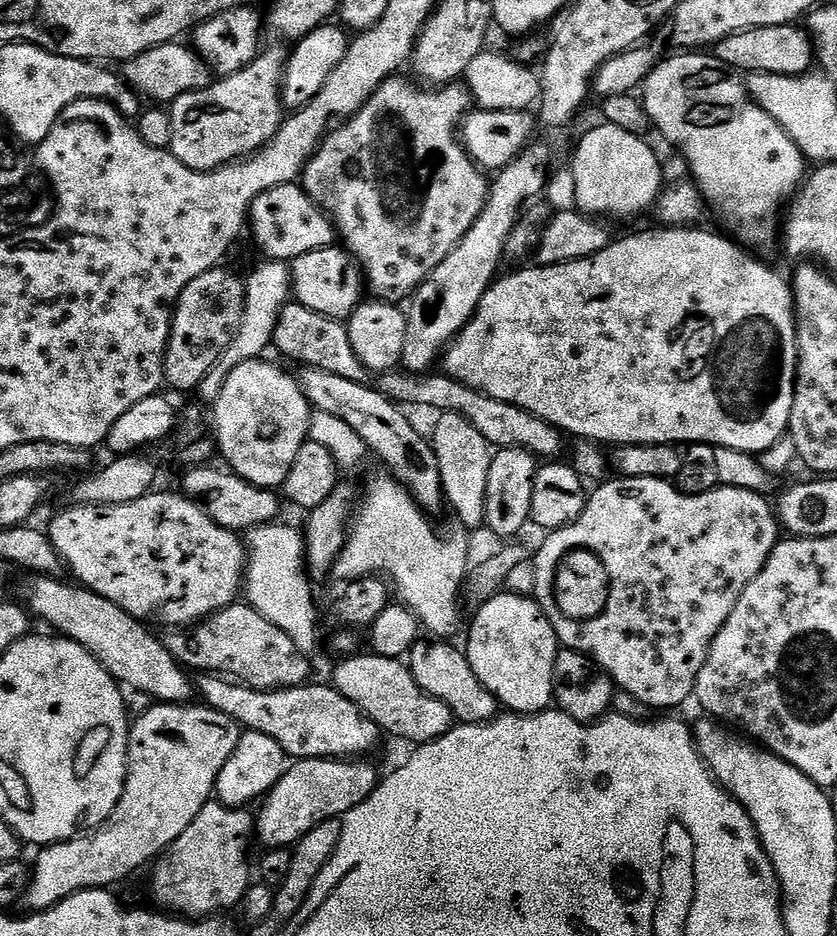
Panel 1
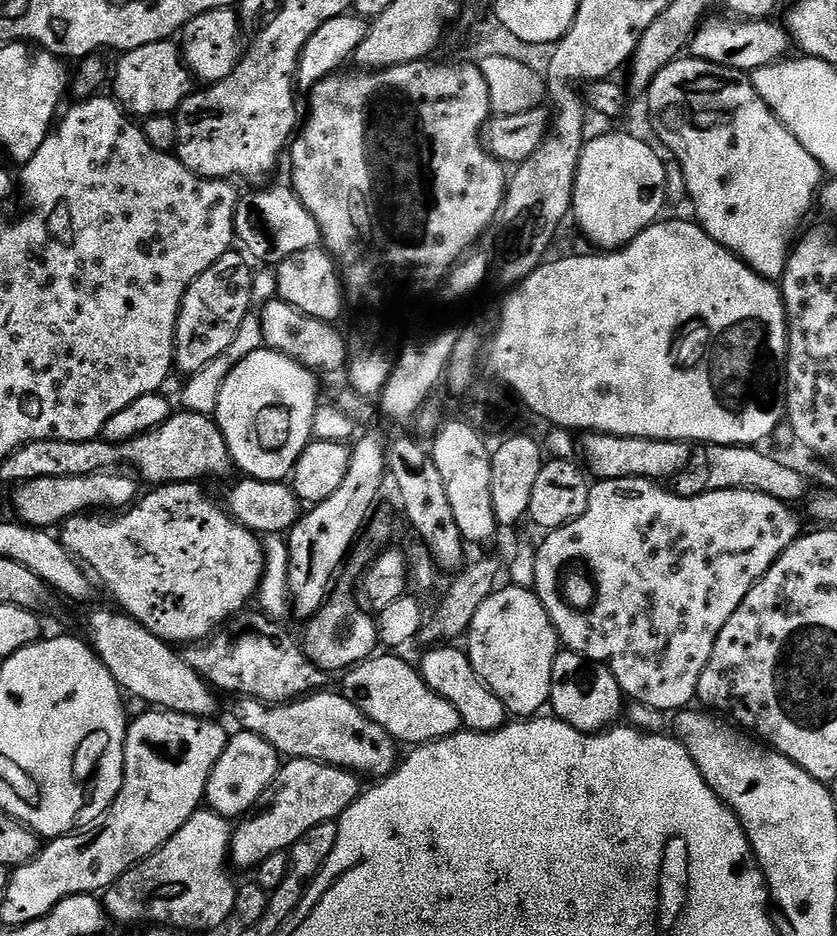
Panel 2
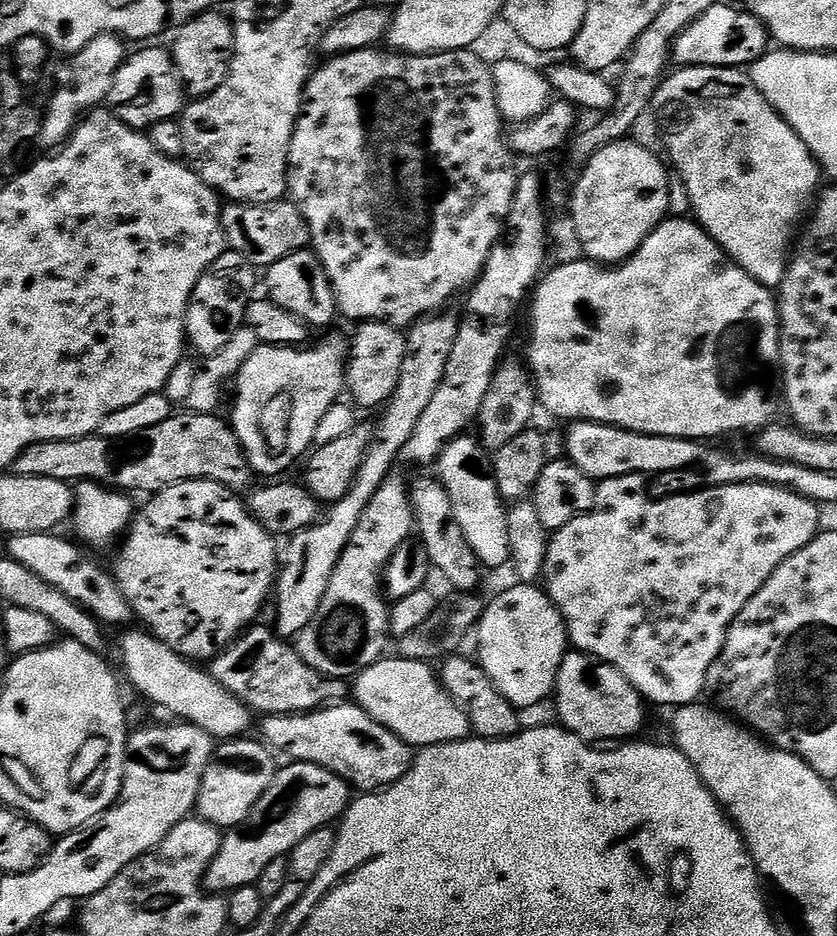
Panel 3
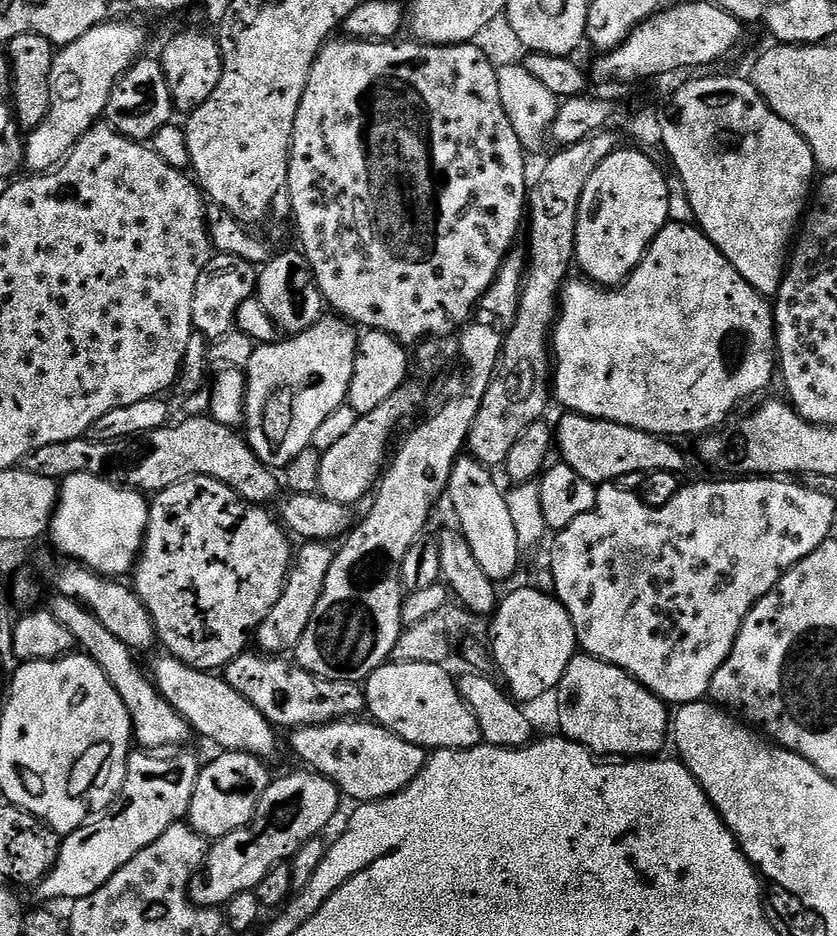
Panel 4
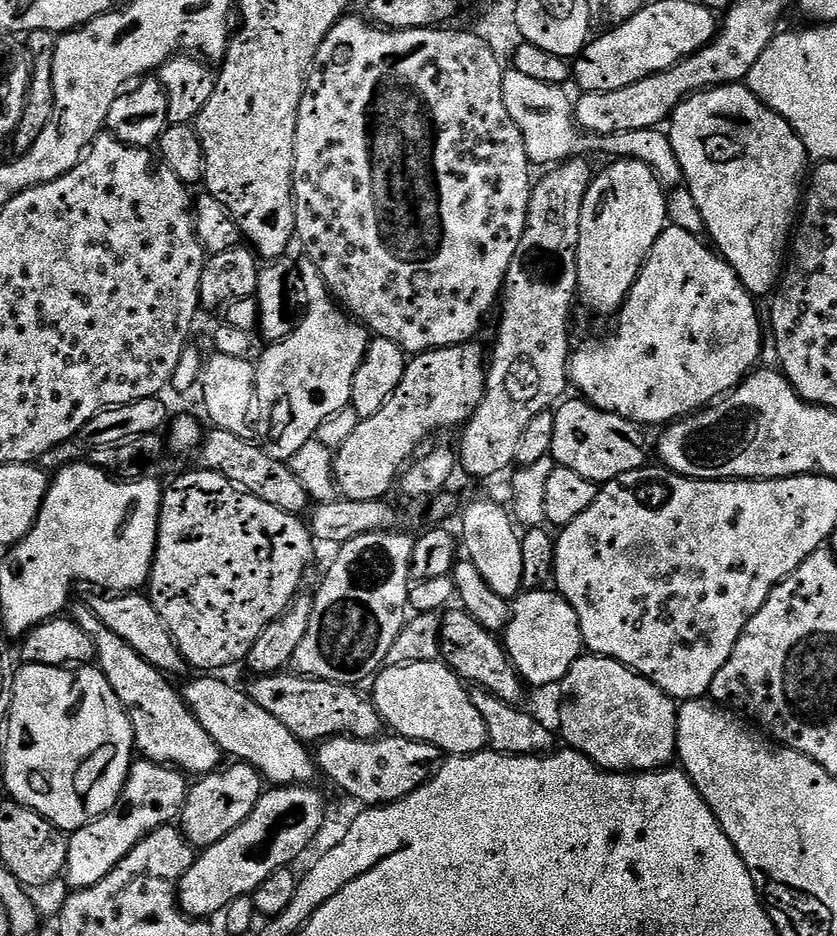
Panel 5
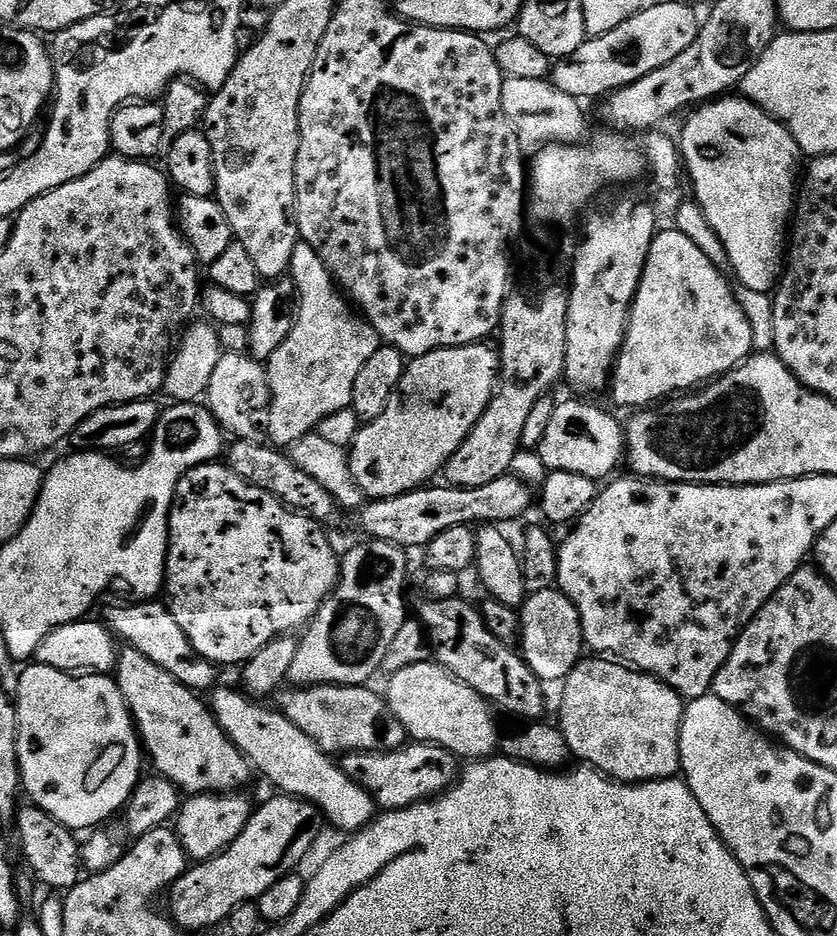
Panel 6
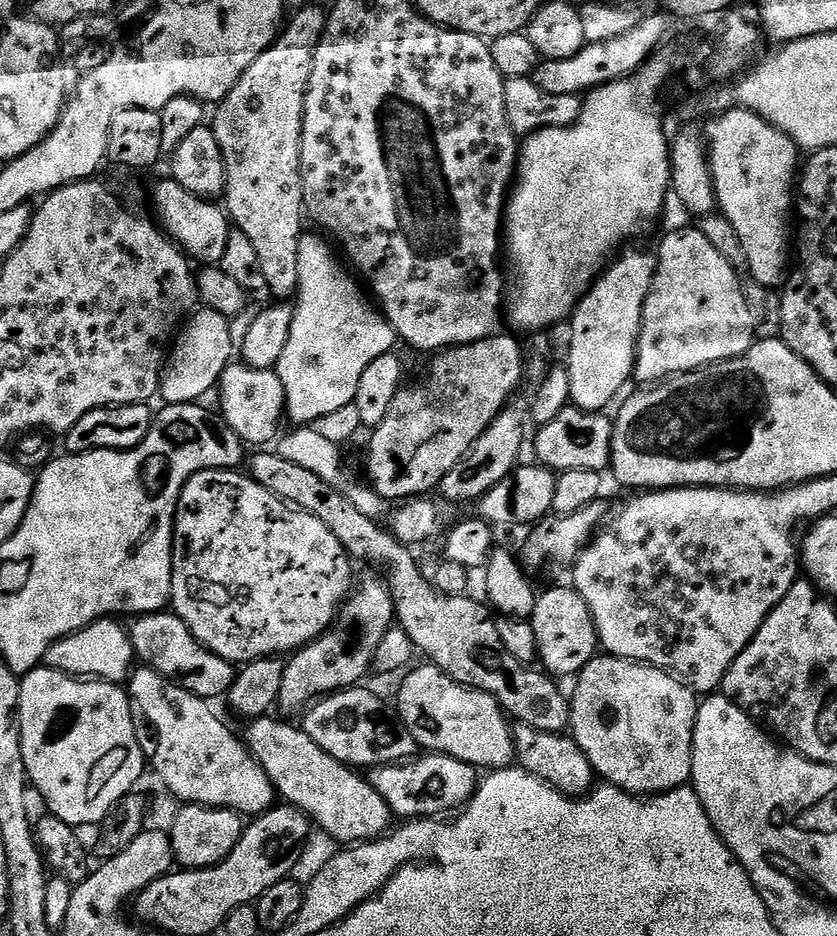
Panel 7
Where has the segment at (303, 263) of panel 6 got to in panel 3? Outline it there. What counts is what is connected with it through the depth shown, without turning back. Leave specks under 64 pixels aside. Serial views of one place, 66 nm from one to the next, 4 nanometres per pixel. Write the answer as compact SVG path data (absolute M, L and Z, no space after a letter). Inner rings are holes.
M328 336L314 344L294 348L257 346L236 375L236 405L230 423L248 456L248 465L253 473L268 476L264 478L279 477L279 472L286 471L313 447L318 422L345 391L349 341Z

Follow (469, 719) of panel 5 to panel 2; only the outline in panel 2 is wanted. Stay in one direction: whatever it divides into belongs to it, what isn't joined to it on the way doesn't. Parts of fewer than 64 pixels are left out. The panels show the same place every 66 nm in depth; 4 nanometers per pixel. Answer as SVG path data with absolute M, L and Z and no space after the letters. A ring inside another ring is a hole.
M396 654L380 655L373 655L343 673L342 695L346 699L354 702L354 706L358 706L374 722L378 722L378 726L382 726L382 730L389 732L401 745L433 744L435 740L461 731L458 710L454 710L449 700L430 690L413 665L411 668L406 661L399 660Z

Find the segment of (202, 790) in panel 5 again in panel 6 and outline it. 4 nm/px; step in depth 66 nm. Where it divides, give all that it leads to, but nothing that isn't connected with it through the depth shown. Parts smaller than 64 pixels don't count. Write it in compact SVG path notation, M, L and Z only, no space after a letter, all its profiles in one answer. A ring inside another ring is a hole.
M235 791L202 796L189 795L181 803L174 817L174 831L189 861L214 859L218 853L225 852L233 844L238 834L242 834L246 822L252 816L254 804L240 795L244 794Z

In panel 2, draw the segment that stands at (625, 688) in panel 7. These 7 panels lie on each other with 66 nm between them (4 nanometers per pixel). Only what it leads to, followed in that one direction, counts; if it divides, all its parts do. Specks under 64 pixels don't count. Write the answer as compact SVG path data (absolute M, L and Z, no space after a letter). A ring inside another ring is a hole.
M560 650L556 653L554 670L552 671L552 698L555 719L565 720L580 732L593 734L603 733L613 727L624 708L626 697L614 678L611 668L602 664L594 664L577 652Z

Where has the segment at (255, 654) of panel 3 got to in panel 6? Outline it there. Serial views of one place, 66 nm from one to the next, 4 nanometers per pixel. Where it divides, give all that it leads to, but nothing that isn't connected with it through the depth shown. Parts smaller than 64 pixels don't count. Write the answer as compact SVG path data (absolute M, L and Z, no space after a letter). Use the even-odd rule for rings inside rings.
M314 684L311 688L285 687L274 696L275 707L317 744L320 751L329 754L347 754L350 752L393 752L405 747L409 735L398 722L398 718L388 708L388 701L383 695L371 692L368 686L345 686L343 684Z

